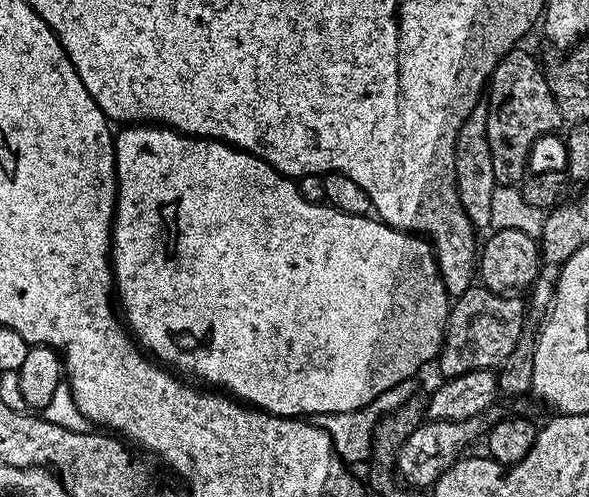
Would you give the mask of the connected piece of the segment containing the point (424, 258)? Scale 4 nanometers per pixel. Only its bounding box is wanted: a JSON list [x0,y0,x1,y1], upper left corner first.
[110,124,450,418]

